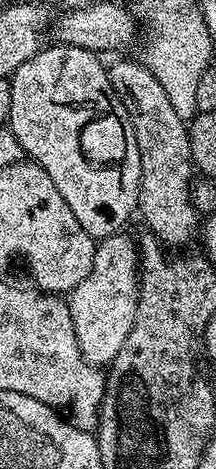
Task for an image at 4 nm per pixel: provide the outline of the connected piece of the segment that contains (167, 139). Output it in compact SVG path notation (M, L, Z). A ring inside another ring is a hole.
M142 60L110 62L107 74L117 99L121 99L125 107L125 115L129 115L129 123L133 123L133 135L141 155L138 216L143 216L146 232L154 235L160 245L187 245L191 236L197 233L197 206L193 200L193 166L187 125L169 104L161 83L153 79Z

